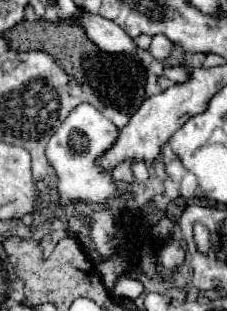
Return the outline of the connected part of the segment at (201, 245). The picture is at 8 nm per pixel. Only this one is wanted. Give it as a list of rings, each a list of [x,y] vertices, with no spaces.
[[[201,223],[193,225],[193,241],[195,241],[199,253],[203,253],[203,255],[209,253],[209,249],[211,249],[211,233],[209,233],[209,229],[205,225],[201,225]]]

